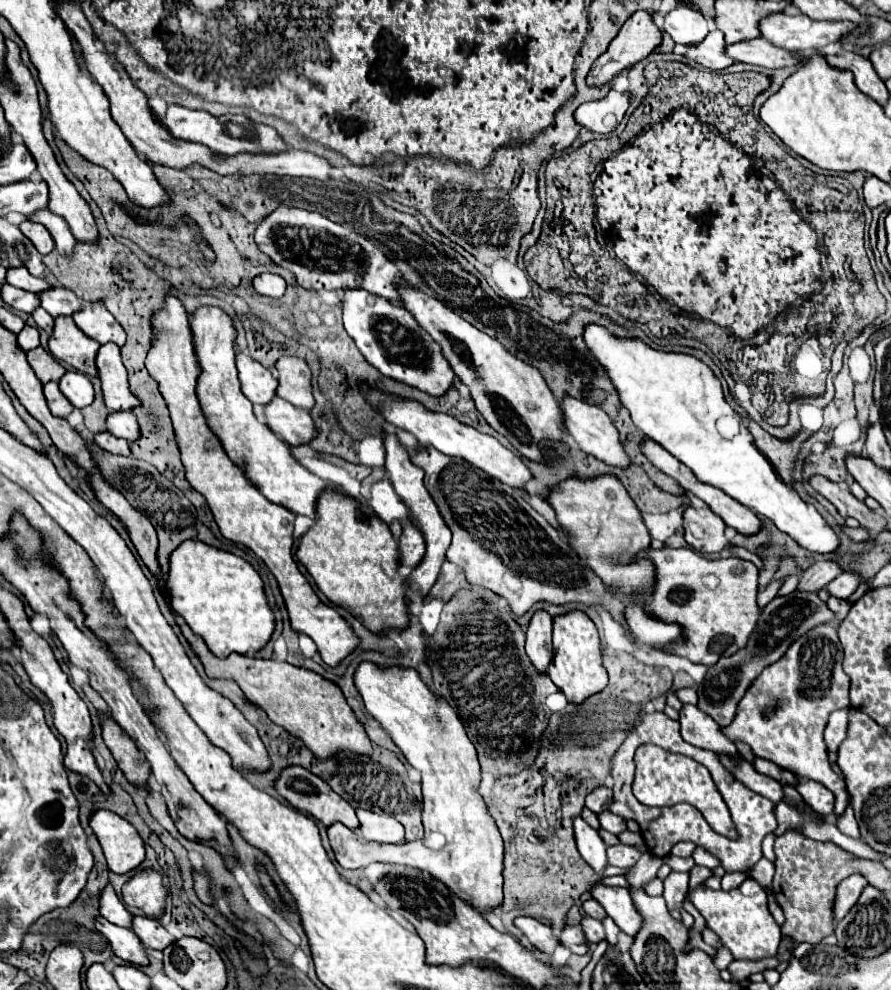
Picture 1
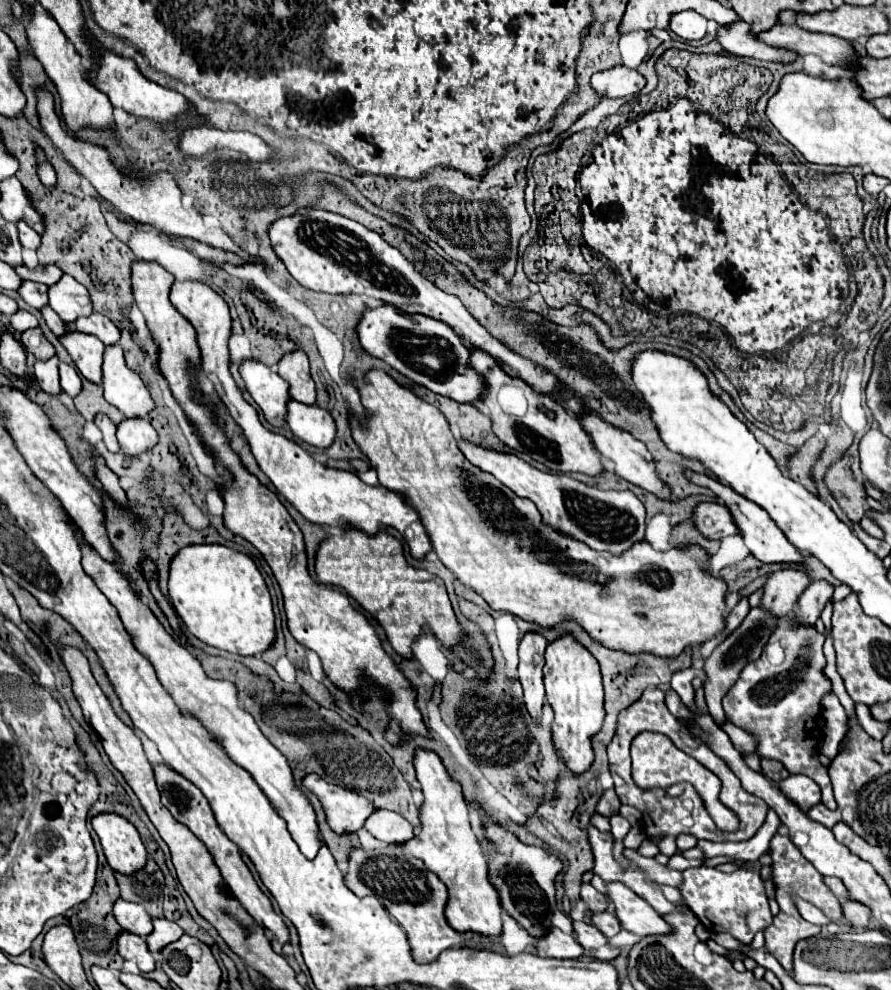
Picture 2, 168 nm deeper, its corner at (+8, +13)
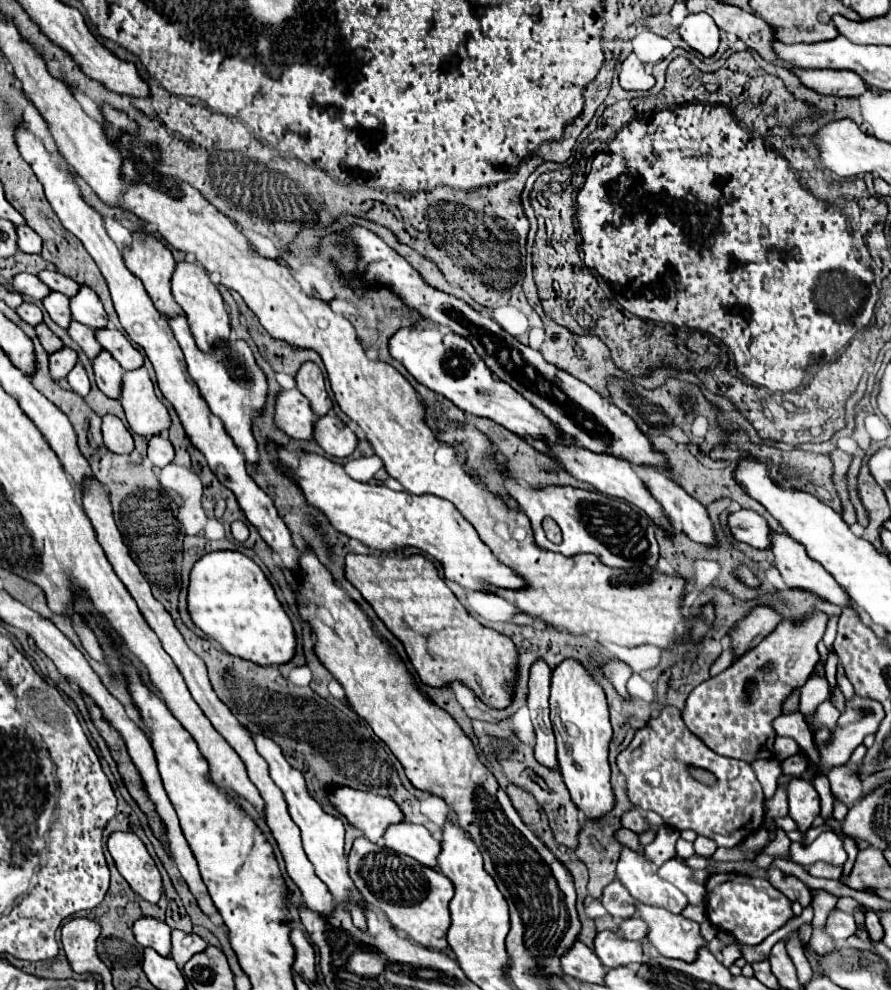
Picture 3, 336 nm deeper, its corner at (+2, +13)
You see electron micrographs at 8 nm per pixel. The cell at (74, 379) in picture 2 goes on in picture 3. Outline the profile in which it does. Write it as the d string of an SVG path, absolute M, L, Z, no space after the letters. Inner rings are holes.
M77 363L77 365L71 369L71 373L67 375L67 381L69 381L71 389L73 389L75 393L79 393L81 397L85 397L85 395L89 393L89 379L87 379L87 373L85 373L85 369L83 369L81 363Z

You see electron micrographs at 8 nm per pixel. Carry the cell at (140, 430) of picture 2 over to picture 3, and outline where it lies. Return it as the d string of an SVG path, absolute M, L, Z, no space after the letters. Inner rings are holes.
M157 435L149 439L149 451L147 451L147 461L155 467L165 467L173 461L175 451L167 435Z

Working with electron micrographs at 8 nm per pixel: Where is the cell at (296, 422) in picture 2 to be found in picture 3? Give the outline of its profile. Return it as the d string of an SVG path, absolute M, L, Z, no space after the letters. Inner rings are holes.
M327 413L317 421L315 441L327 455L333 455L337 459L349 457L357 447L355 433L335 413Z

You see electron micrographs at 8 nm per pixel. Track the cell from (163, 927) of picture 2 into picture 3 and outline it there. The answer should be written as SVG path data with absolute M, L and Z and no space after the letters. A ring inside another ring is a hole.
M173 931L171 941L173 941L175 963L187 963L193 955L197 955L199 951L205 951L209 947L209 943L203 941L199 935L183 933L183 931Z

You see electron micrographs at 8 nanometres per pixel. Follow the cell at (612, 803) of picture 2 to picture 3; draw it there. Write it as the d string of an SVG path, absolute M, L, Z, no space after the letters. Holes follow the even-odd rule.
M633 809L633 811L625 813L621 823L623 823L623 827L625 827L625 829L635 831L637 835L641 835L641 833L645 833L645 831L649 829L649 823L645 821L645 813L643 813L641 809Z

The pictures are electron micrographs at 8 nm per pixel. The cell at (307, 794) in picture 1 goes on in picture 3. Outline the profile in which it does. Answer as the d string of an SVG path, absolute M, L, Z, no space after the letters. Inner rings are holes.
M339 787L329 795L329 799L349 819L349 823L361 829L363 835L373 843L383 837L389 825L401 823L405 819L403 811L391 797Z

